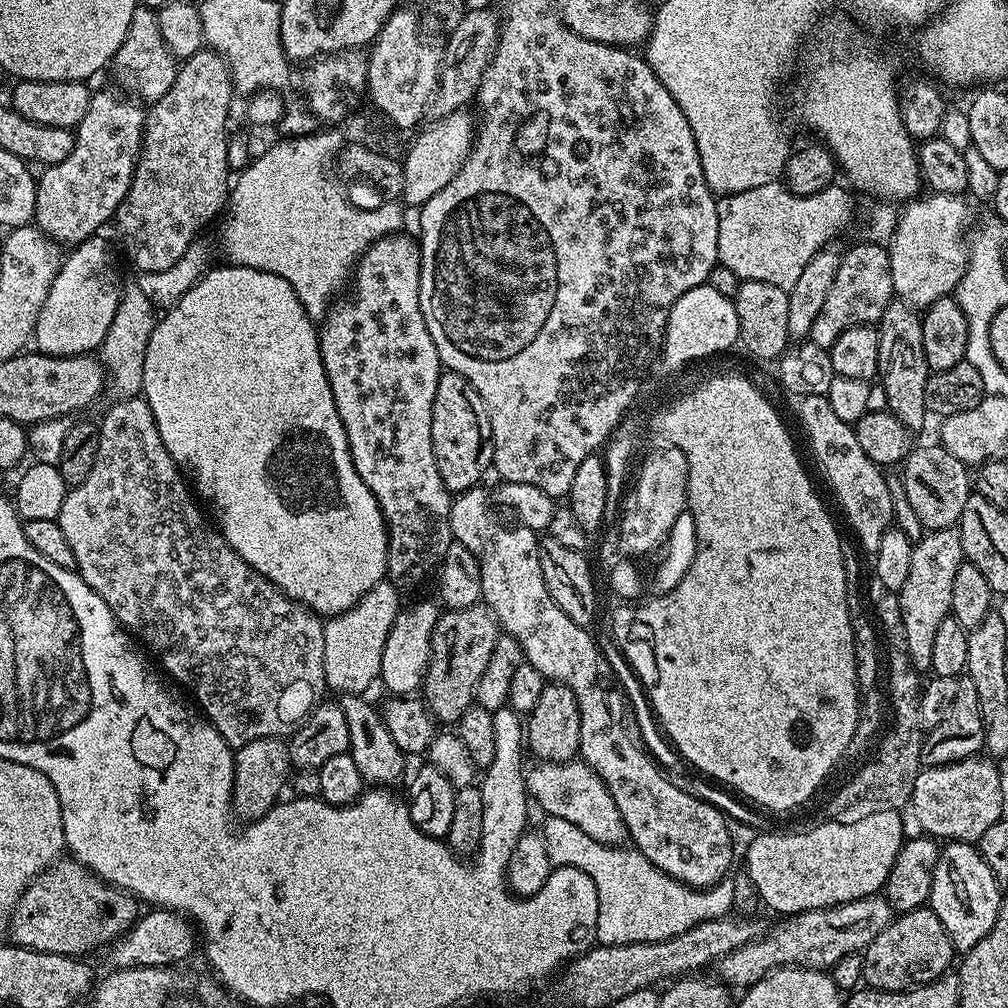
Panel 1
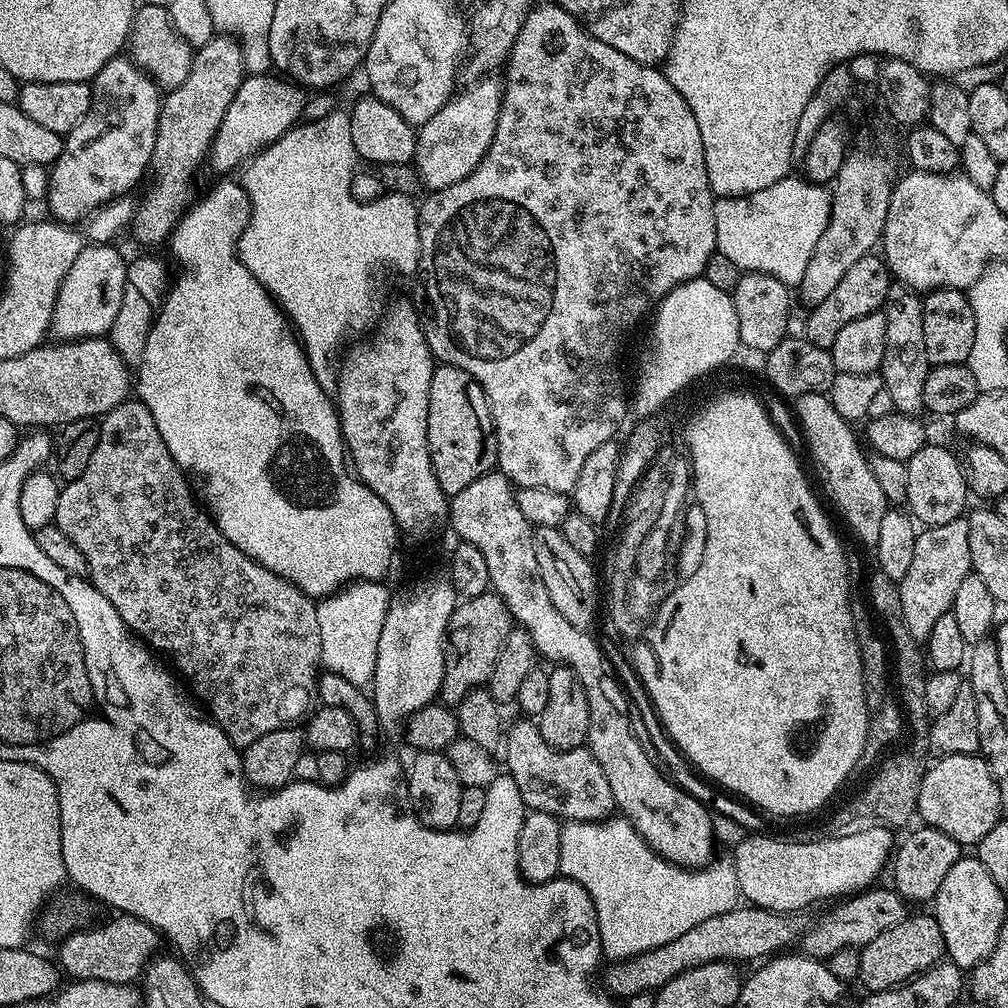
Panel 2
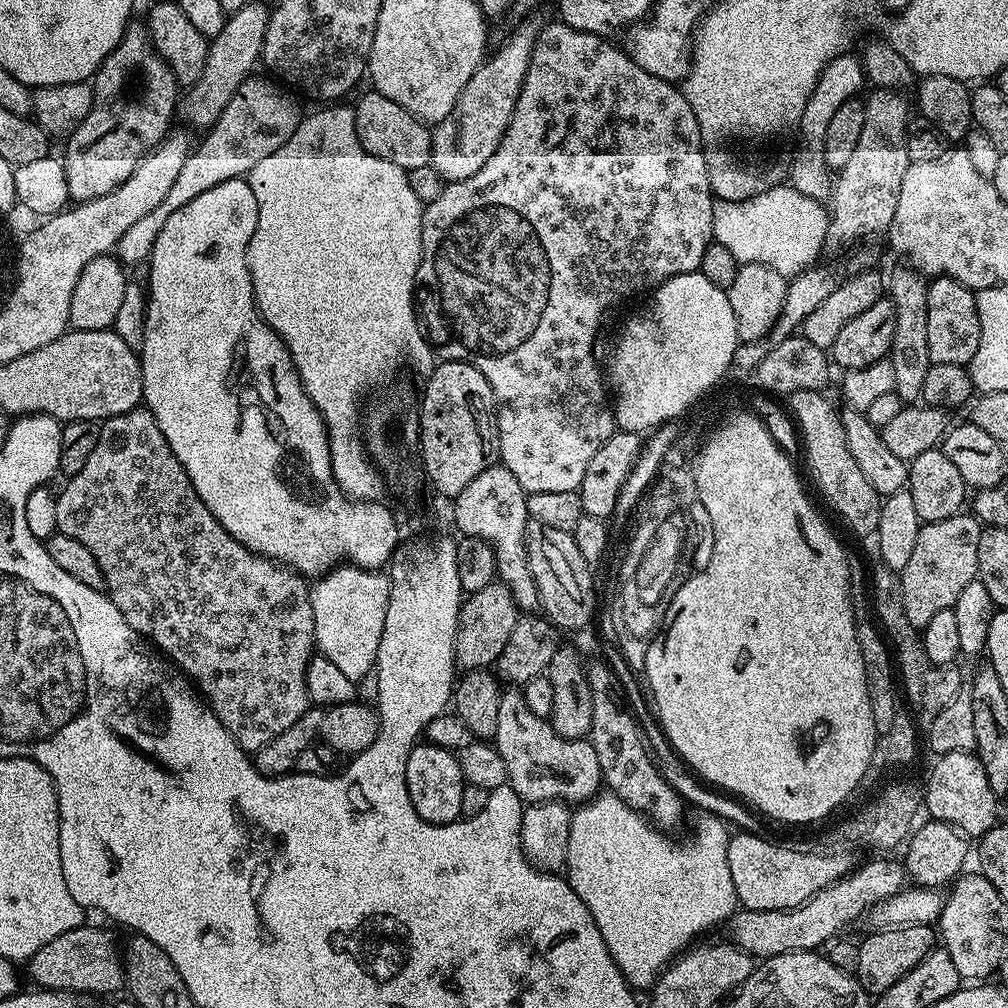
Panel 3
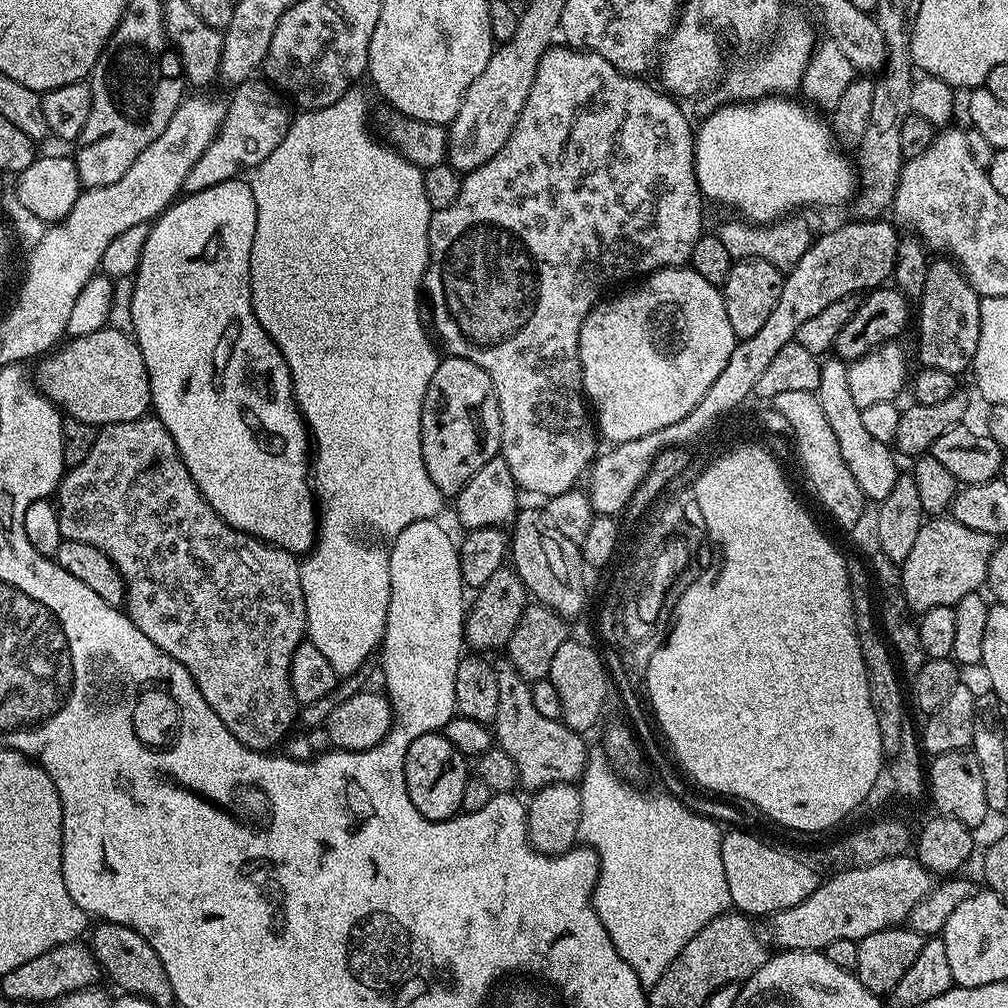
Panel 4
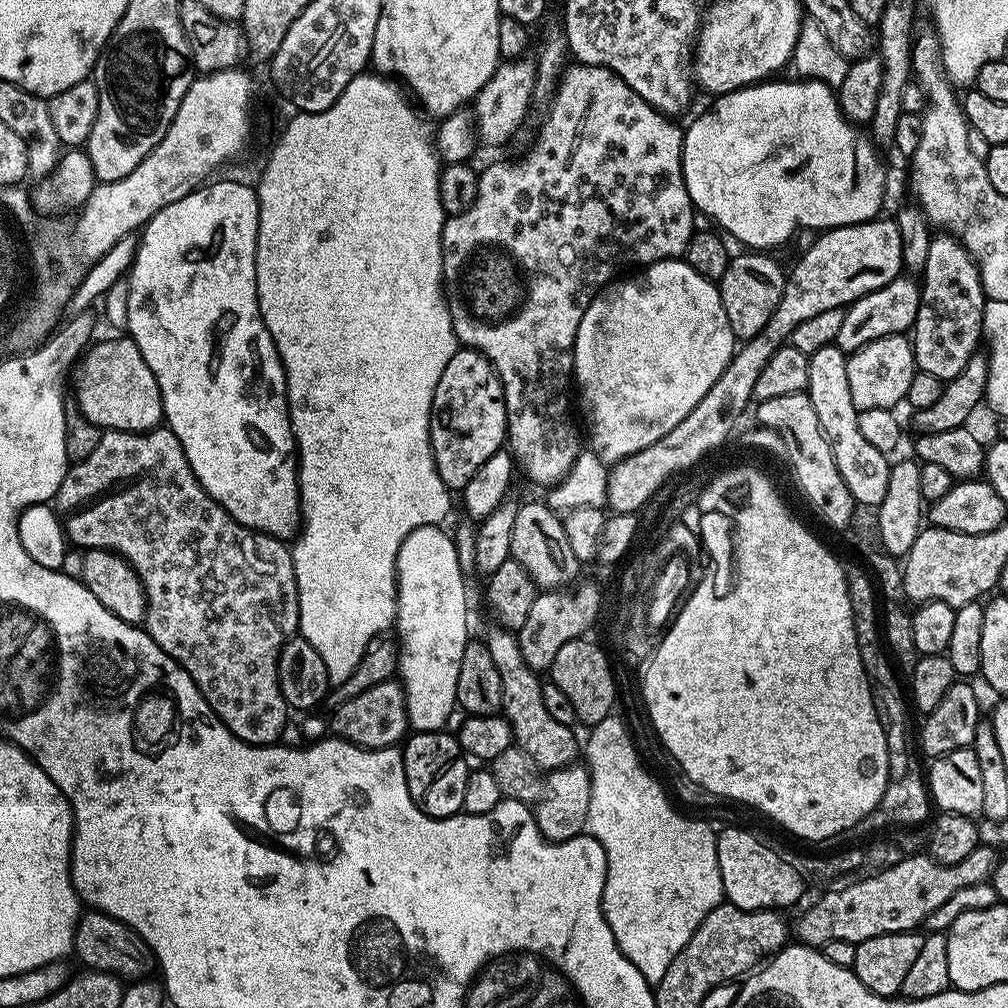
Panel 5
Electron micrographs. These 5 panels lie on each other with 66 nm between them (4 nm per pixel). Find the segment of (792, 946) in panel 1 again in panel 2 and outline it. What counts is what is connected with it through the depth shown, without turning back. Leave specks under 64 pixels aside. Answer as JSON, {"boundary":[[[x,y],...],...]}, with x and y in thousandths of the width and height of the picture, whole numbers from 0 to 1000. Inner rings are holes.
{"boundary":[[[865,879],[856,885],[848,886],[844,891],[832,896],[835,898],[827,902],[818,913],[812,914],[807,921],[805,918],[796,929],[797,947],[820,953],[822,948],[831,946],[831,942],[836,940],[856,940],[867,931],[871,931],[875,923],[883,923],[883,919],[891,919],[891,915],[900,913],[903,901],[898,893],[884,880],[873,880]]]}

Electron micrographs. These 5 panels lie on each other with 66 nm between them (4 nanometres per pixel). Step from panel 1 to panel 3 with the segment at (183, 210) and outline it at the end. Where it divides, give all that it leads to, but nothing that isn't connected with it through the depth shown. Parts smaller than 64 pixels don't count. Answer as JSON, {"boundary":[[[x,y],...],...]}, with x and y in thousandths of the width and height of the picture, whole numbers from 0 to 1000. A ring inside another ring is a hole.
{"boundary":[[[247,2],[229,13],[220,26],[220,34],[209,37],[204,54],[204,65],[196,77],[196,81],[186,88],[181,95],[181,111],[183,119],[199,129],[206,129],[217,114],[224,108],[224,103],[232,96],[242,78],[251,74],[250,67],[259,59],[262,51],[262,35],[268,15],[267,5]]]}

